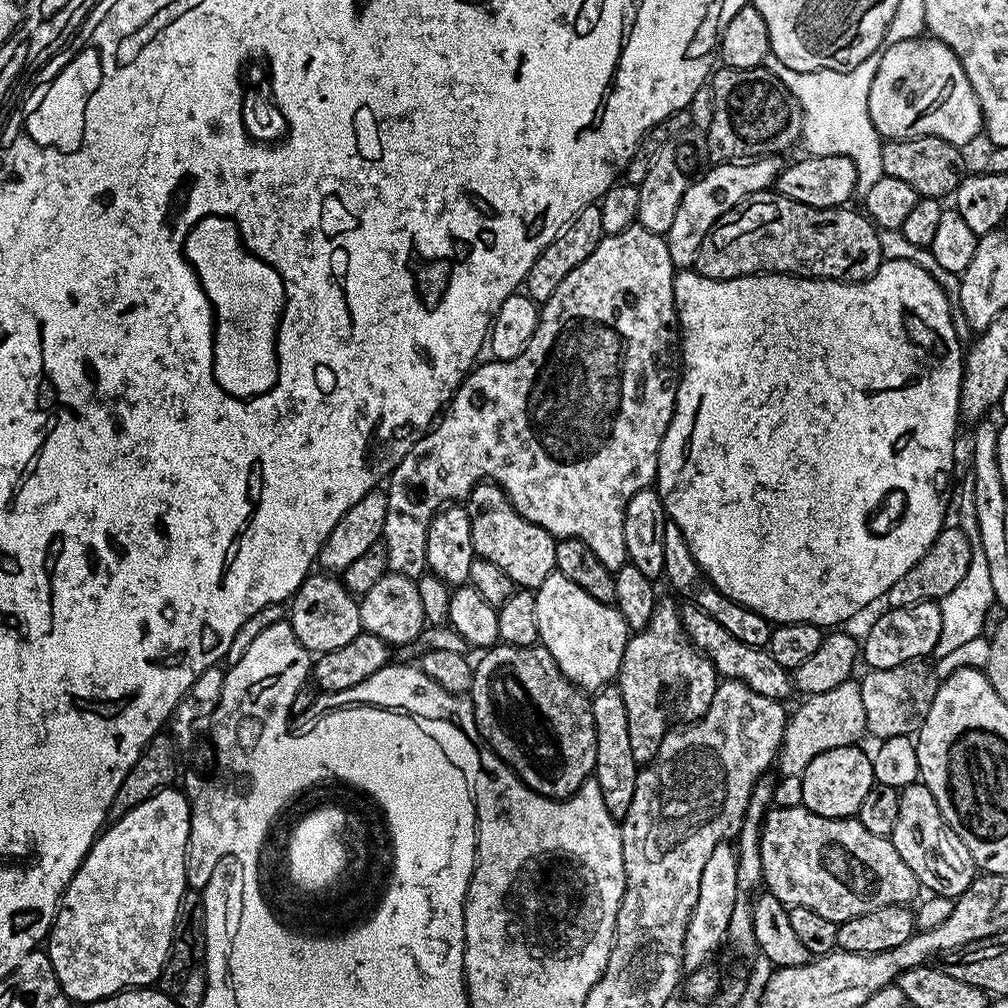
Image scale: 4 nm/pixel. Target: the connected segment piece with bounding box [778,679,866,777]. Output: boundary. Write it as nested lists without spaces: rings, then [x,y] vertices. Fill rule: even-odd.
[[[855,679],[834,686],[834,690],[826,690],[826,694],[809,696],[803,702],[784,725],[784,741],[778,753],[781,777],[803,776],[806,766],[818,758],[818,754],[855,745],[859,741],[856,739],[866,732],[866,706],[862,706],[862,690]]]

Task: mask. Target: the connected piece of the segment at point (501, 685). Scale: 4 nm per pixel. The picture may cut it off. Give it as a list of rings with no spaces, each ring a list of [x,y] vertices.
[[[537,642],[530,646],[510,646],[509,644],[497,643],[495,646],[487,649],[484,656],[479,661],[475,661],[472,670],[472,690],[470,693],[470,707],[474,710],[474,718],[478,730],[482,734],[485,745],[491,748],[494,754],[498,754],[500,763],[508,765],[518,780],[523,782],[524,786],[538,796],[547,796],[549,801],[563,802],[567,796],[575,796],[580,788],[595,773],[596,770],[596,731],[594,730],[594,714],[592,713],[591,699],[576,685],[572,684],[558,670],[554,658],[550,658],[550,650],[546,650],[543,644]]]

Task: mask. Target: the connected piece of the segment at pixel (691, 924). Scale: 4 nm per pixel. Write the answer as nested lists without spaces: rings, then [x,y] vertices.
[[[725,842],[714,846],[714,854],[706,862],[706,870],[702,870],[702,882],[698,890],[698,902],[692,917],[688,920],[688,929],[684,939],[684,968],[695,970],[703,968],[708,960],[720,948],[720,943],[728,940],[730,914],[734,914],[736,905],[736,849]]]

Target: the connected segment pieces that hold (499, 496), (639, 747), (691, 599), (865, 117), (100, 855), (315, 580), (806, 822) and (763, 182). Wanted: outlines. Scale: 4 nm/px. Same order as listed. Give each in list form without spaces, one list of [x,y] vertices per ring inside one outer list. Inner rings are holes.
[[[475,484],[466,500],[470,518],[470,538],[474,538],[477,557],[486,562],[494,562],[494,566],[499,566],[521,589],[540,588],[549,574],[556,571],[554,550],[557,537],[542,530],[542,526],[522,518],[522,514],[514,510],[504,489],[498,484]]]
[[[657,599],[656,609],[645,628],[629,635],[628,645],[622,654],[622,666],[618,677],[618,687],[622,694],[622,702],[626,702],[626,726],[630,734],[630,751],[634,753],[634,762],[638,765],[649,764],[658,754],[658,746],[662,746],[662,738],[670,730],[667,724],[668,712],[664,709],[664,684],[692,684],[692,716],[699,718],[714,702],[714,694],[718,677],[716,668],[696,651],[688,639],[686,630],[680,621],[680,609],[675,599]]]
[[[671,522],[665,523],[663,547],[663,579],[672,583],[673,590],[677,592],[677,594],[675,593],[677,597],[684,596],[680,598],[683,598],[687,603],[696,604],[706,614],[710,614],[710,618],[714,618],[714,622],[719,622],[728,633],[734,634],[734,638],[738,638],[738,642],[746,642],[746,646],[754,646],[755,648],[768,647],[773,625],[765,616],[758,614],[753,608],[747,608],[738,602],[734,602],[713,586],[708,575],[698,566],[698,562],[678,525]]]
[[[879,55],[858,62],[848,72],[818,70],[799,72],[776,64],[774,71],[784,83],[786,90],[794,94],[804,112],[802,145],[809,156],[845,156],[854,162],[856,171],[856,191],[866,194],[878,178],[885,176],[882,170],[882,137],[876,133],[874,122],[870,120],[870,84],[878,70]]]
[[[169,786],[160,789],[150,798],[146,798],[146,802],[134,806],[134,810],[130,810],[120,820],[112,820],[97,835],[95,842],[92,843],[91,850],[84,855],[79,872],[74,874],[74,878],[68,883],[64,895],[61,896],[60,907],[56,909],[56,918],[52,922],[52,931],[46,937],[46,951],[50,962],[54,966],[54,974],[58,974],[58,982],[69,1000],[77,1005],[91,1006],[96,1000],[105,1000],[107,996],[115,996],[116,993],[129,988],[155,985],[157,983],[155,980],[159,981],[163,977],[164,963],[167,962],[168,952],[172,949],[172,935],[174,934],[174,922],[178,914],[178,902],[186,891],[186,866],[190,832],[191,806],[188,804],[188,797],[179,787],[176,789],[176,786]]]
[[[309,574],[290,601],[290,623],[298,642],[310,654],[342,650],[362,631],[357,597],[346,590],[343,579],[332,574]]]
[[[803,806],[769,808],[764,815],[764,826],[760,829],[760,853],[764,871],[762,884],[767,891],[774,893],[786,906],[806,906],[806,910],[814,910],[822,914],[822,918],[830,918],[830,922],[837,926],[844,920],[882,906],[911,905],[917,899],[916,891],[922,888],[920,879],[910,866],[906,866],[906,862],[902,862],[902,854],[898,854],[889,837],[870,834],[858,818],[831,820]]]
[[[775,155],[749,159],[747,162],[720,162],[705,174],[701,180],[693,179],[688,185],[686,194],[682,194],[682,206],[678,206],[678,214],[666,234],[672,267],[676,270],[688,270],[695,265],[698,250],[702,246],[702,238],[738,202],[744,197],[771,189],[777,176],[782,171]]]

